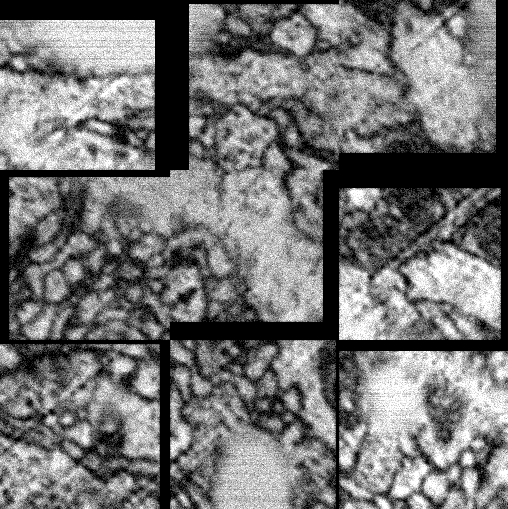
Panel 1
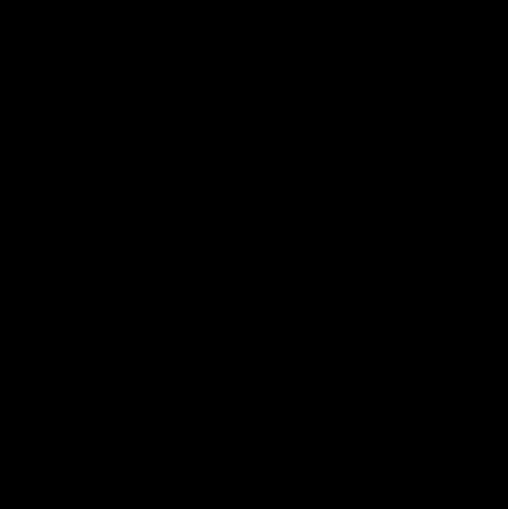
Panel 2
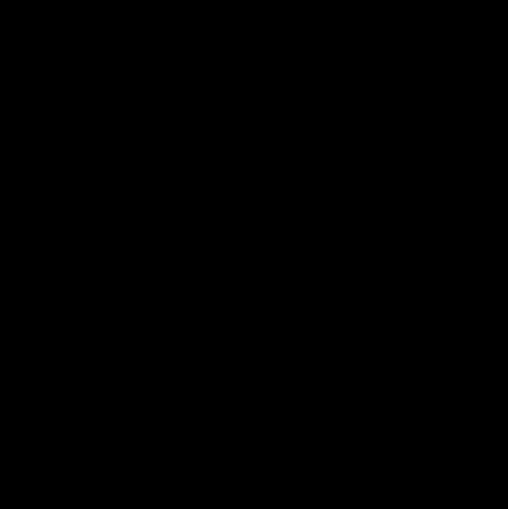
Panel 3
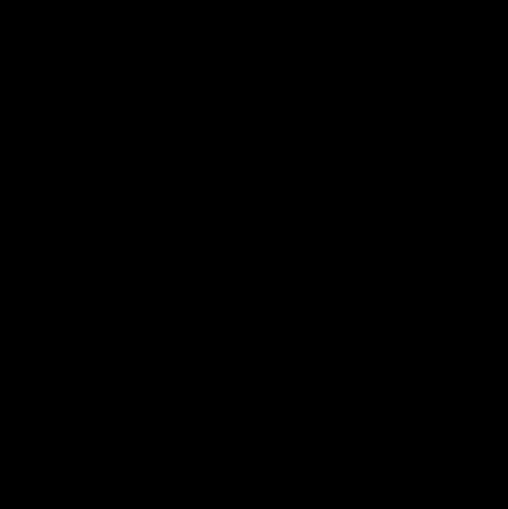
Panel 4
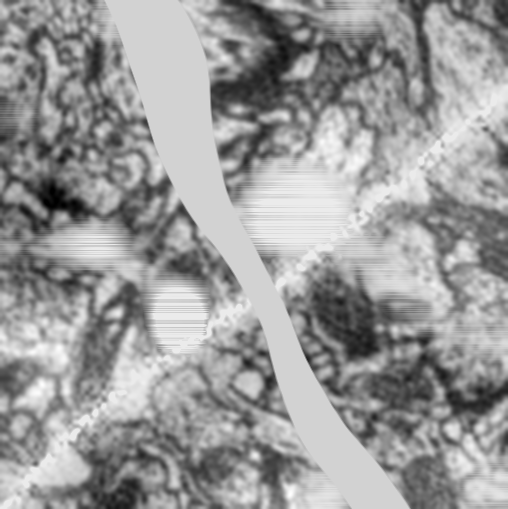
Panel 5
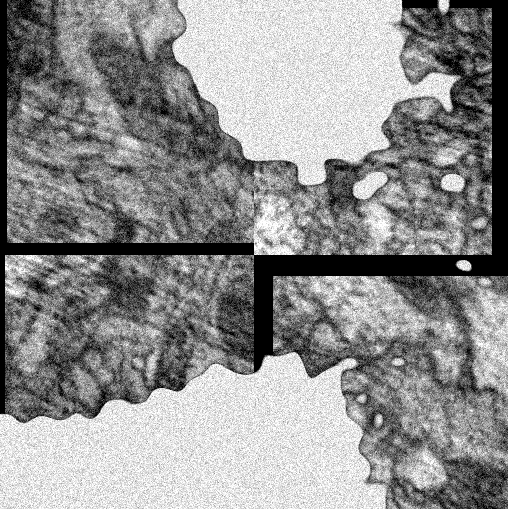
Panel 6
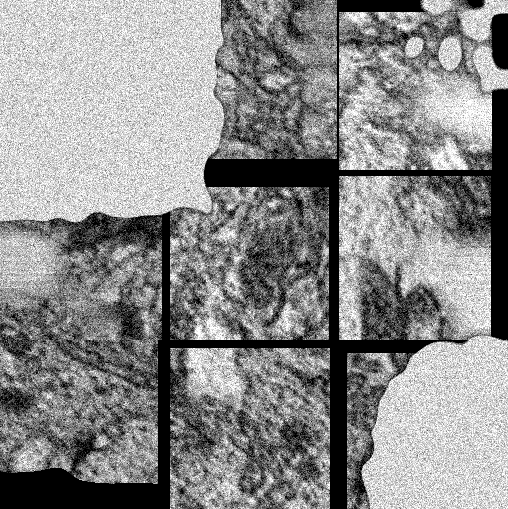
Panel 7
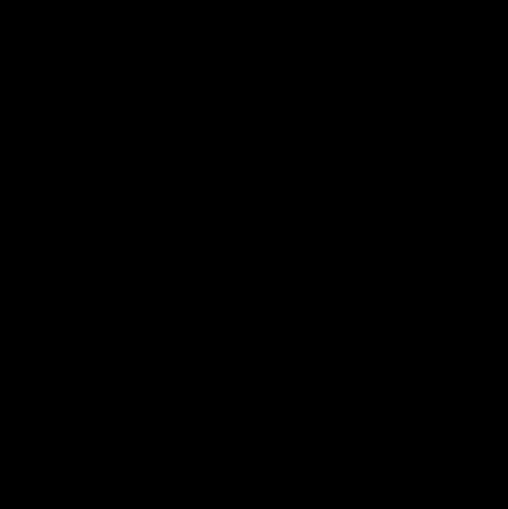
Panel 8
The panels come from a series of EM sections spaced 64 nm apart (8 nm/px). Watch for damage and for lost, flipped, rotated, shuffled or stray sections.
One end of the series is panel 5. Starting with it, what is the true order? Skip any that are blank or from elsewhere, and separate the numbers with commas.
5, 6, 7, 1

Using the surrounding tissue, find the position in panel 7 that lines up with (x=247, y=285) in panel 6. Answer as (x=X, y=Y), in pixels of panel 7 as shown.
(x=283, y=219)

